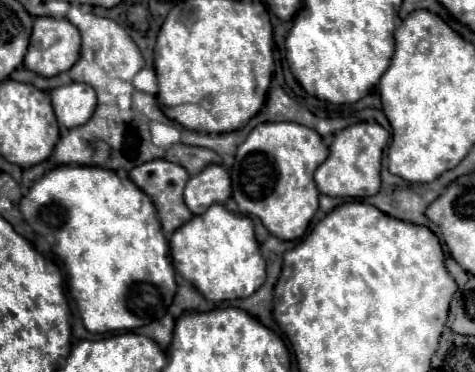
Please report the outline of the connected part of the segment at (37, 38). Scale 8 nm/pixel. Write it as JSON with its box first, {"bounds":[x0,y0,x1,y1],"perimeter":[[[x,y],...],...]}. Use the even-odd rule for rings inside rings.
{"bounds":[24,17,80,77],"perimeter":[[[36,17],[30,47],[24,57],[24,65],[42,75],[54,77],[64,73],[78,61],[80,33],[66,19]]]}

